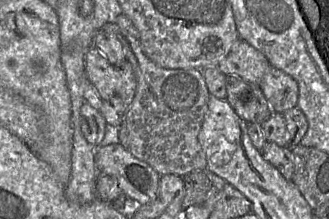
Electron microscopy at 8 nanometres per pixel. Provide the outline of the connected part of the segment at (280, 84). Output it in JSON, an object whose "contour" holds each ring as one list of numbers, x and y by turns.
{"contour":[[269,65,259,86,275,113,297,107,298,84,285,72]]}

